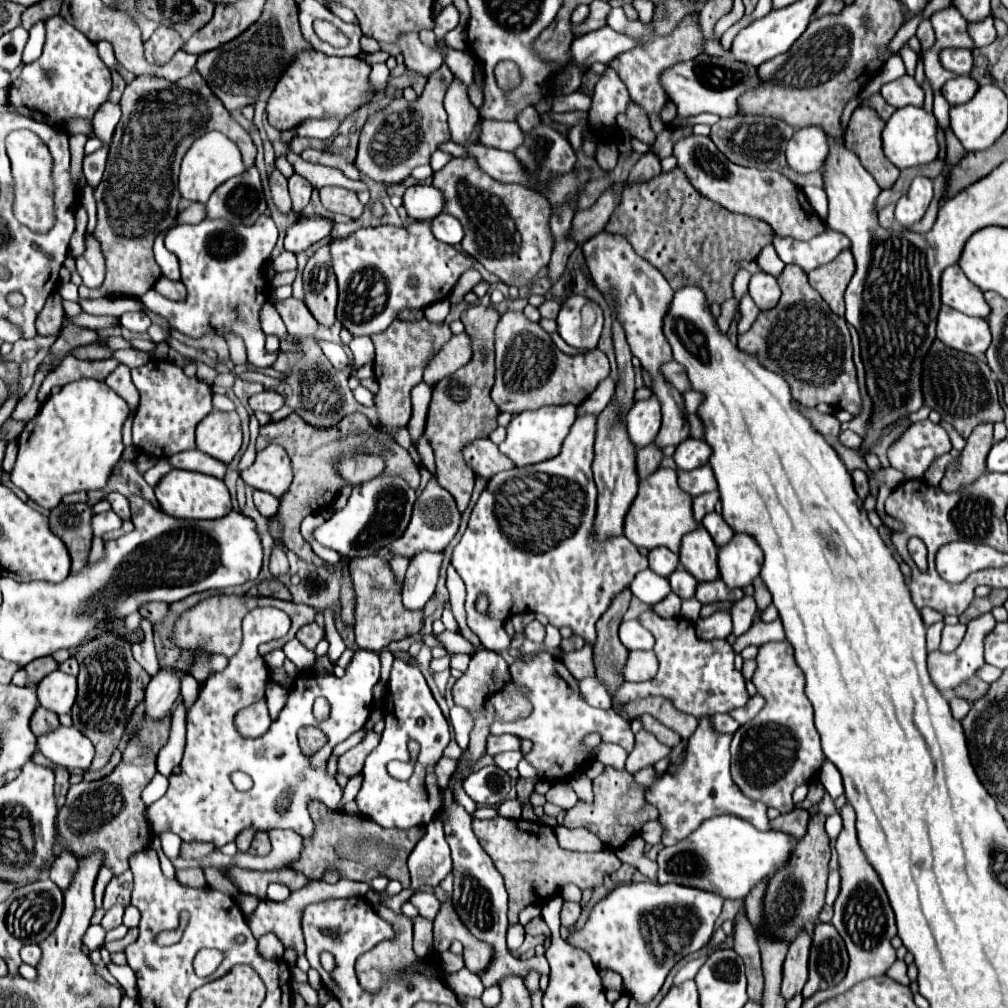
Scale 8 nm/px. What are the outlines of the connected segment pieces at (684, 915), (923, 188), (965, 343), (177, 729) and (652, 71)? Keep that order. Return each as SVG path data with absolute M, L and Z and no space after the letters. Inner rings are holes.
M628 883L604 897L584 925L568 939L570 945L590 953L596 967L608 967L622 975L624 993L648 1003L662 987L668 971L686 955L702 949L722 911L724 897L676 883Z
M916 177L910 189L896 203L896 221L910 227L920 221L932 201L932 181L928 177Z
M942 305L940 309L936 333L944 345L970 355L984 353L992 341L986 319L964 315L946 305Z
M180 699L176 711L172 713L172 729L168 745L158 753L158 773L164 777L172 775L172 769L180 765L184 753L184 737L186 737L186 703Z
M616 7L610 11L608 25L618 33L626 33L628 37L638 37L642 41L642 45L638 45L638 49L630 49L630 53L622 53L622 57L614 57L610 67L618 73L618 77L626 85L632 101L636 105L640 105L648 115L650 113L658 115L662 111L662 107L670 101L668 93L664 93L664 89L660 85L662 71L666 71L668 67L672 67L676 63L692 61L694 57L704 53L704 35L702 35L702 27L698 21L698 13L694 13L694 17L686 17L686 21L682 21L682 25L678 25L678 29L674 29L674 33L670 33L670 37L652 37L650 39L650 23L626 19L622 7Z

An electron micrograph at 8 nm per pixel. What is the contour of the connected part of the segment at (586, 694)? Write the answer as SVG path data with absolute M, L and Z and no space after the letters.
M598 677L592 679L582 679L580 681L580 693L584 697L584 701L592 707L600 707L600 709L610 709L610 697L604 689L604 685L600 683Z

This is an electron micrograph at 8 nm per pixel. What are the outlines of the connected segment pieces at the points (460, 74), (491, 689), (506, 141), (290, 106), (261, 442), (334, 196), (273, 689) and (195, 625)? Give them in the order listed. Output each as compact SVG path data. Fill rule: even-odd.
M446 47L444 49L444 63L450 67L454 77L458 77L462 83L470 85L474 81L474 57Z
M480 649L470 659L466 673L452 687L452 699L456 705L470 711L470 715L474 717L474 729L470 731L470 743L458 763L458 769L450 777L450 783L448 783L450 791L454 789L456 783L466 779L466 773L470 773L472 765L486 753L486 739L490 735L490 725L494 721L516 721L516 719L528 717L530 709L532 709L532 705L528 701L528 691L520 685L514 685L512 675L508 671L508 663L504 661L504 657L500 653L494 653L488 649Z
M482 119L480 143L486 147L496 147L502 151L514 151L522 145L522 129L518 131L518 123L510 121L486 121Z
M318 51L300 53L298 61L282 73L270 101L266 105L268 123L282 129L292 129L306 119L322 119L322 117L338 117L340 123L358 111L366 99L372 95L370 87L370 65L358 57L328 57Z
M292 413L282 421L260 427L256 451L262 451L270 443L276 443L286 449L286 453L292 461L292 471L294 471L294 481L292 481L290 489L282 495L280 509L278 509L280 521L284 525L284 543L300 559L314 563L314 565L330 567L304 541L304 537L300 535L300 523L306 515L318 515L320 511L332 509L330 505L334 503L338 491L342 487L346 487L346 481L342 481L342 477L338 477L338 473L334 473L334 461L338 461L346 453L378 453L378 457L382 457L386 461L386 469L382 471L382 475L402 477L412 489L416 489L420 485L418 467L412 461L412 457L408 455L408 451L404 447L400 447L396 441L386 441L386 437L378 437L378 427L374 427L368 421L368 417L362 413L346 415L338 425L334 425L334 429L314 429L314 425L306 425L306 421L302 421L302 417Z
M322 187L319 195L322 205L332 213L342 213L350 219L358 219L364 211L364 205L358 201L354 191L342 187Z
M268 681L266 683L266 699L268 699L268 709L270 709L270 717L276 719L284 707L284 701L287 699L286 689L278 687L278 684Z
M214 595L214 597L202 599L200 603L186 609L178 617L178 621L174 625L172 641L176 643L176 647L182 647L182 649L200 647L200 649L208 649L210 653L222 653L226 657L232 657L234 653L238 653L238 649L242 645L242 619L248 611L252 611L256 607L278 607L292 619L292 627L284 637L260 645L259 653L262 656L272 650L281 649L286 641L294 639L296 631L302 625L312 623L314 615L316 615L316 609L310 609L306 605L298 605L298 603L292 603L292 601L280 601L280 599L270 599L270 597L246 597L246 595Z

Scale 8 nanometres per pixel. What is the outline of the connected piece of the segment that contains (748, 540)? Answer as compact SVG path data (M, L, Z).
M734 533L732 541L718 547L718 571L722 581L730 589L742 589L752 585L754 577L760 573L762 549L754 537L746 537L746 533Z

